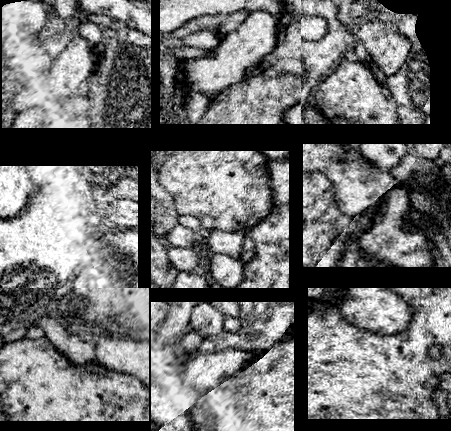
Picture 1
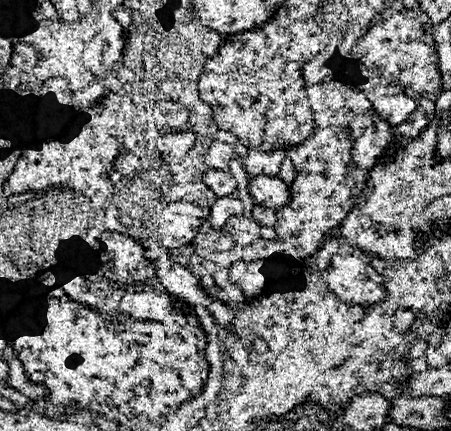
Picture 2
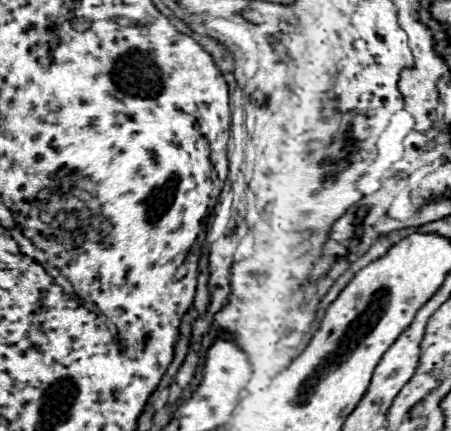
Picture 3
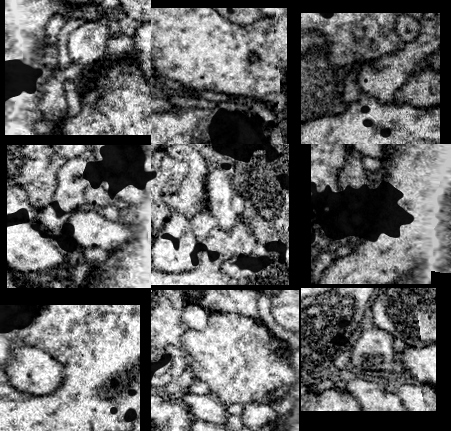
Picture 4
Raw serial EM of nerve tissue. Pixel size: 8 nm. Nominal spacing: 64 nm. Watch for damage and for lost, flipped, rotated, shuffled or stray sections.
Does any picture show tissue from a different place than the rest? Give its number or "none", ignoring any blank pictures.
3

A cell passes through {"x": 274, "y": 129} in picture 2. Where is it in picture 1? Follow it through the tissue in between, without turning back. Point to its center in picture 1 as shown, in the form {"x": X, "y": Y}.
{"x": 213, "y": 172}

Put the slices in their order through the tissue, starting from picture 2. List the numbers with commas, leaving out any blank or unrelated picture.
2, 1, 4

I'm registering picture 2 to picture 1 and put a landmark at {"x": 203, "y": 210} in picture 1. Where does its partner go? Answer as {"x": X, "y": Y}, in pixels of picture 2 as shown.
{"x": 242, "y": 128}

